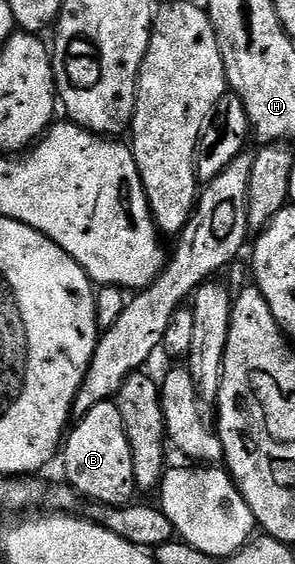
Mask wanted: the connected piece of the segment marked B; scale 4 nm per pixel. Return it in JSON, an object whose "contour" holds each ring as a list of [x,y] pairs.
{"contour":[[[117,400],[96,403],[92,411],[77,418],[76,424],[64,438],[60,450],[61,461],[62,469],[66,472],[65,484],[85,500],[87,497],[87,502],[119,506],[131,504],[135,500],[132,447],[128,447],[128,431],[124,431],[124,419],[120,415]]]}

